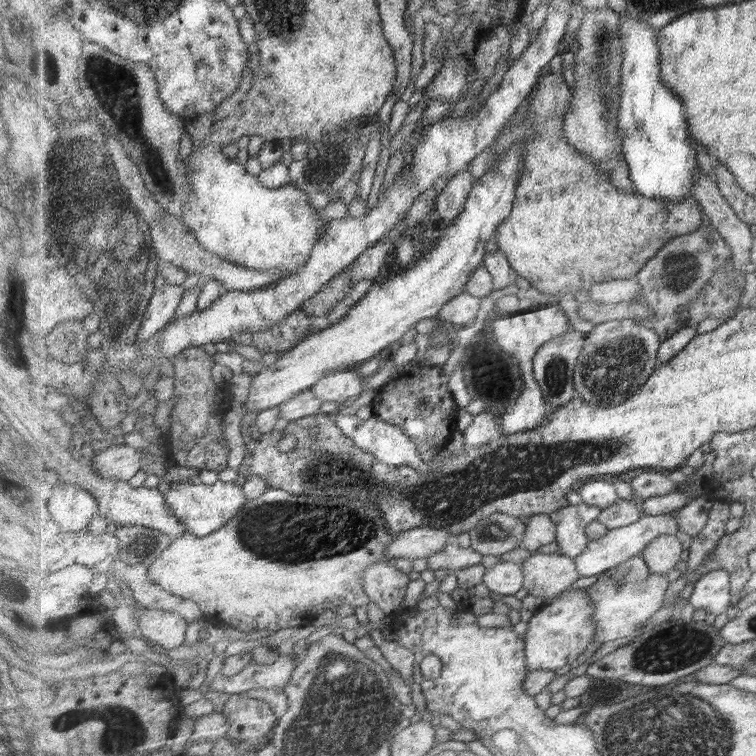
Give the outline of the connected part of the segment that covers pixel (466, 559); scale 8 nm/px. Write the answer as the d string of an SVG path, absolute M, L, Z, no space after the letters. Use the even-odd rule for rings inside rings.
M450 540L442 552L427 558L427 567L433 571L439 568L445 568L449 571L463 570L481 564L483 555L471 548L459 547L455 541Z

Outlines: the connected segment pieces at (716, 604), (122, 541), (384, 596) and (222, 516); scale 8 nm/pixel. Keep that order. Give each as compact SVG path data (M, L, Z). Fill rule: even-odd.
M712 570L704 574L695 584L688 602L697 610L705 610L709 619L725 614L733 604L731 576L726 570Z
M141 525L118 526L115 536L119 540L119 558L128 566L150 567L173 541L168 534Z
M380 562L370 566L363 575L362 583L372 602L385 614L401 607L407 594L409 576L393 564Z
M221 479L211 486L203 483L191 484L187 481L173 484L164 495L174 515L179 517L188 528L188 532L195 533L201 538L227 526L228 522L238 516L240 510L248 503L245 492L239 484L223 482Z

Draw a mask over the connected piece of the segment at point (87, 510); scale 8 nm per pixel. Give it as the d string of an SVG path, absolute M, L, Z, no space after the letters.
M61 484L49 500L53 518L69 533L79 532L100 512L98 498L76 484Z

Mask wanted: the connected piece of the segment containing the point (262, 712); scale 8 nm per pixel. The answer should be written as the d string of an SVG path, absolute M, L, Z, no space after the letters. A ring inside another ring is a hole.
M242 694L231 695L224 705L223 713L231 725L227 737L236 742L245 740L251 744L271 743L269 736L279 719L267 702L253 700Z

